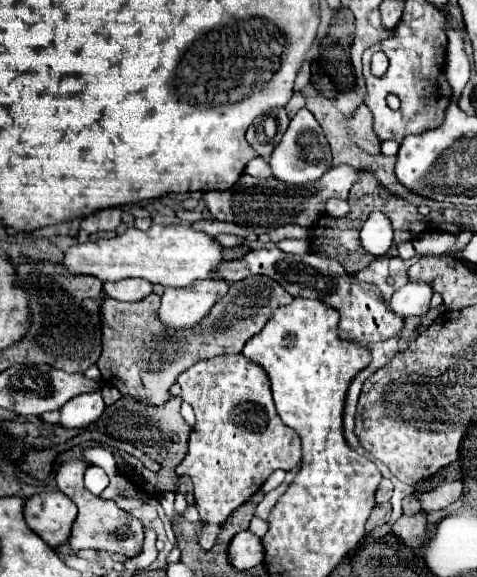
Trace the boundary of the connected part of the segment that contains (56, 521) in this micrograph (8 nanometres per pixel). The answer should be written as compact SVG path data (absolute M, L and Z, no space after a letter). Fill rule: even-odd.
M43 492L27 498L25 520L51 548L67 544L71 526L77 518L77 506L63 492Z

